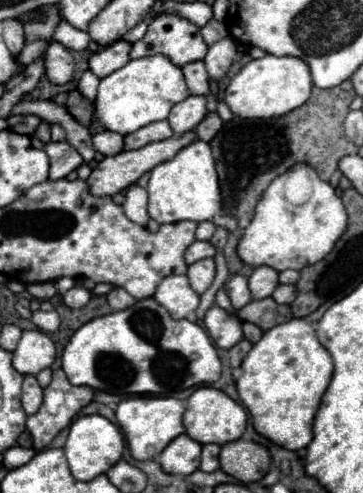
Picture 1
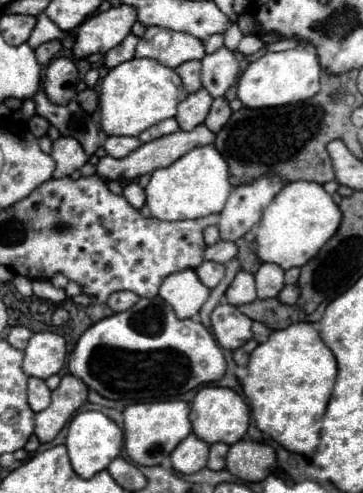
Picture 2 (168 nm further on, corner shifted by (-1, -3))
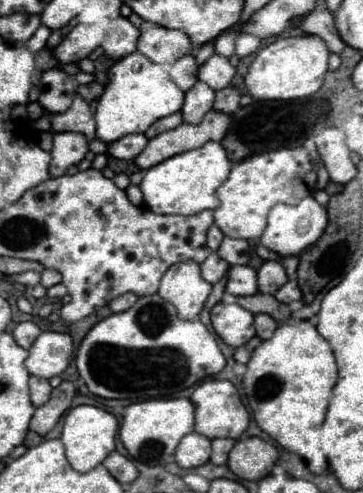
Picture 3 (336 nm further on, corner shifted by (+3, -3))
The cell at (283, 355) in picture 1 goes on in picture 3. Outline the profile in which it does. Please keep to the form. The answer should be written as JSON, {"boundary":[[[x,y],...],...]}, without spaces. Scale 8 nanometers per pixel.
{"boundary":[[[309,320],[283,322],[275,330],[273,338],[263,340],[255,348],[243,376],[249,409],[259,428],[267,432],[279,446],[299,454],[305,460],[321,456],[319,426],[325,420],[335,382],[337,364],[333,350]]]}

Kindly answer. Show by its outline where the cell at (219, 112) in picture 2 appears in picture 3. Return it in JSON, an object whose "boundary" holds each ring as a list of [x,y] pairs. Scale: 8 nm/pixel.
{"boundary":[[[227,86],[223,90],[217,92],[217,98],[215,98],[215,110],[219,112],[235,112],[239,108],[239,100],[241,100],[241,92],[235,88],[235,86]]]}

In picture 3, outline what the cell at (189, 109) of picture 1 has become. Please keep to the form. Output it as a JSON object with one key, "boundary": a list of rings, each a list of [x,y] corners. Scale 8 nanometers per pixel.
{"boundary":[[[197,82],[189,92],[185,92],[185,104],[181,108],[183,120],[187,124],[199,124],[203,116],[213,108],[215,90],[211,90],[205,82]]]}

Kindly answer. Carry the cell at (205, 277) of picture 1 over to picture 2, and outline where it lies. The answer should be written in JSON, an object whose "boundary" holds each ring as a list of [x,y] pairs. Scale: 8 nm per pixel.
{"boundary":[[[203,262],[195,272],[197,272],[199,280],[207,288],[215,288],[221,282],[223,274],[225,274],[225,266],[223,264],[217,264],[217,262]]]}

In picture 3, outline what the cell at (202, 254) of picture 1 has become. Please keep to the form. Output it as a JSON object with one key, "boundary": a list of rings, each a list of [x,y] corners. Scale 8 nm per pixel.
{"boundary":[[[225,238],[217,250],[217,254],[227,260],[231,266],[235,264],[249,264],[251,246],[243,238]]]}

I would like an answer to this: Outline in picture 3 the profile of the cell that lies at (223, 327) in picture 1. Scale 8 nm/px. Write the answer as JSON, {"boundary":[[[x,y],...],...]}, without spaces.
{"boundary":[[[219,302],[210,312],[211,326],[215,334],[229,346],[237,348],[247,344],[253,336],[253,314],[239,304]]]}

